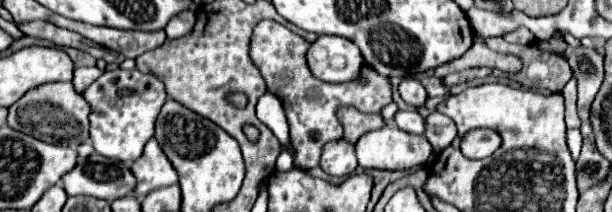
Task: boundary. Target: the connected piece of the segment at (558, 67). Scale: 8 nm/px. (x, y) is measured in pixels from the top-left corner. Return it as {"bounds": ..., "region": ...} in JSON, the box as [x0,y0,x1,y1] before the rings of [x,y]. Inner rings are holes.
{"bounds":[484,39,572,93],"region":[[[488,39],[484,43],[498,53],[512,53],[512,55],[522,53],[520,59],[524,61],[524,69],[522,69],[522,73],[518,73],[518,81],[524,87],[549,89],[552,93],[557,93],[572,77],[572,71],[568,67],[568,63],[564,63],[564,59],[560,59],[558,55],[552,55],[552,53],[542,53],[536,47],[536,43],[512,45],[504,39]],[[528,79],[530,79],[530,83],[528,83]]]}

